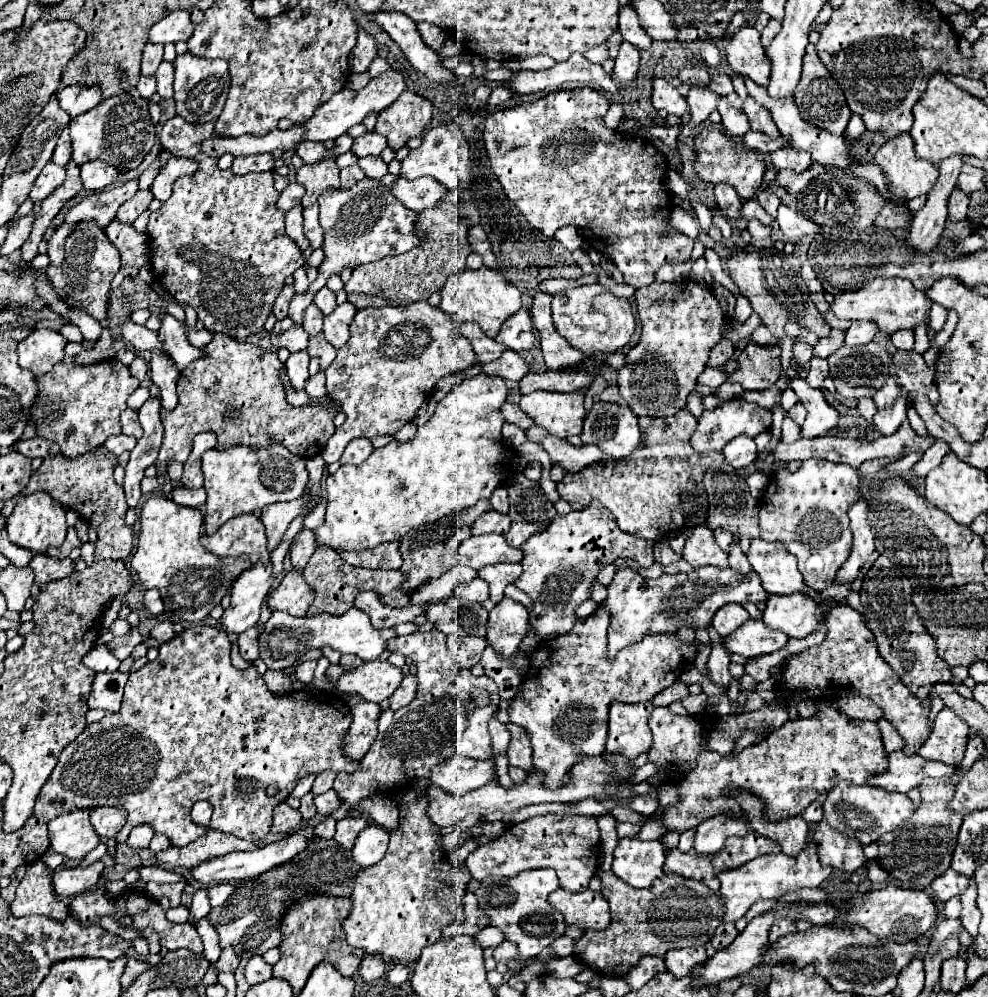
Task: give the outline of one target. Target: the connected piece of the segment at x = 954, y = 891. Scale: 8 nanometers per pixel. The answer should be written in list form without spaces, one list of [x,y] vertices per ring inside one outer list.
[[[948,868],[948,872],[944,872],[942,876],[938,876],[938,880],[934,880],[934,884],[930,884],[932,894],[940,900],[940,902],[948,902],[954,896],[962,896],[962,892],[970,886],[970,878],[962,876],[958,872],[954,872],[952,868]]]

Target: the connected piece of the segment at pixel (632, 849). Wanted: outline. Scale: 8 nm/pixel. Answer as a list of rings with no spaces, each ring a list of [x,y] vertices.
[[[622,838],[614,852],[612,872],[634,888],[648,888],[654,878],[664,874],[664,856],[660,840],[640,842],[636,838]]]

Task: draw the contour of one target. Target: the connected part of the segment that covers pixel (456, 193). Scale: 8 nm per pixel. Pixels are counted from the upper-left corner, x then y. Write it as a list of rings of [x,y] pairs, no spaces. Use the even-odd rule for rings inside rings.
[[[448,190],[446,196],[434,208],[420,212],[416,230],[422,240],[420,246],[406,254],[394,258],[382,258],[378,262],[362,264],[352,270],[350,280],[344,284],[348,302],[356,308],[382,308],[382,306],[404,306],[416,300],[428,300],[432,292],[440,290],[452,274],[466,268],[466,256],[470,254],[470,244],[466,240],[470,222],[462,216],[464,202],[460,190]]]

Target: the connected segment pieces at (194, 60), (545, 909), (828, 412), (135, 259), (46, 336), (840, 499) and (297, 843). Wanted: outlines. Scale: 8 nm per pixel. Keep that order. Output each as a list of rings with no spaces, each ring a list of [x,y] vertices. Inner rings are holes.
[[[182,54],[174,62],[176,78],[174,78],[174,110],[190,124],[212,122],[220,116],[226,102],[226,88],[230,80],[226,80],[226,60],[198,58],[192,54]]]
[[[526,870],[514,878],[488,876],[480,882],[474,892],[478,898],[478,908],[490,920],[490,926],[496,926],[504,932],[506,940],[518,944],[520,956],[538,956],[552,940],[560,938],[566,930],[562,914],[548,904],[548,894],[558,888],[558,878],[554,870]]]
[[[790,378],[788,386],[808,410],[806,422],[800,426],[800,438],[818,438],[838,426],[838,410],[824,400],[822,390],[810,388],[804,378]]]
[[[112,220],[106,228],[104,228],[108,240],[118,248],[120,256],[122,256],[122,268],[142,268],[148,264],[146,260],[146,234],[140,234],[134,230],[132,224],[120,222],[120,220]]]
[[[34,330],[18,342],[18,364],[34,376],[42,376],[64,358],[66,342],[68,340],[54,330]]]
[[[810,458],[796,472],[778,470],[770,476],[768,490],[760,502],[760,538],[766,542],[782,542],[788,552],[798,558],[798,570],[806,584],[814,590],[832,586],[838,568],[848,558],[852,532],[848,526],[848,506],[860,496],[858,472],[840,462]]]
[[[306,826],[302,830],[296,830],[290,838],[286,840],[280,840],[280,842],[274,842],[274,844],[266,844],[262,848],[256,848],[256,850],[250,850],[250,852],[232,852],[232,854],[226,854],[218,860],[208,860],[206,864],[200,864],[196,868],[192,868],[192,876],[202,882],[202,884],[216,884],[216,882],[234,882],[234,880],[250,880],[250,878],[256,878],[260,876],[262,872],[278,866],[278,864],[284,864],[288,862],[292,856],[296,856],[298,852],[302,852],[306,848],[306,842],[308,838],[312,836],[312,826]]]

